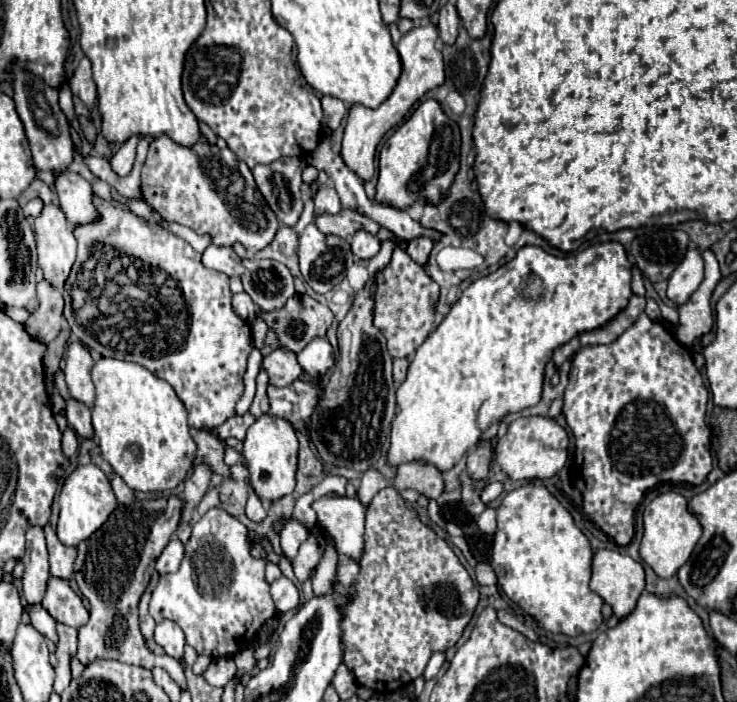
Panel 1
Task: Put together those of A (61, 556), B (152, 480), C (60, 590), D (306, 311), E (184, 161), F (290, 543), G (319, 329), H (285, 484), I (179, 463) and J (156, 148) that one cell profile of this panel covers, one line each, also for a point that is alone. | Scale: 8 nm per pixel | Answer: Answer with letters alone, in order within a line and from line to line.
A
B I
C
D G
E J
F
H

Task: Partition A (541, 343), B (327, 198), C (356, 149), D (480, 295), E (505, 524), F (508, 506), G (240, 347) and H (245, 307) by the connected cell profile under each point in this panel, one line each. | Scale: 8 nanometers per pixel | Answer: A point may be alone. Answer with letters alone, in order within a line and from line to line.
A D
B
C
E F
G
H

